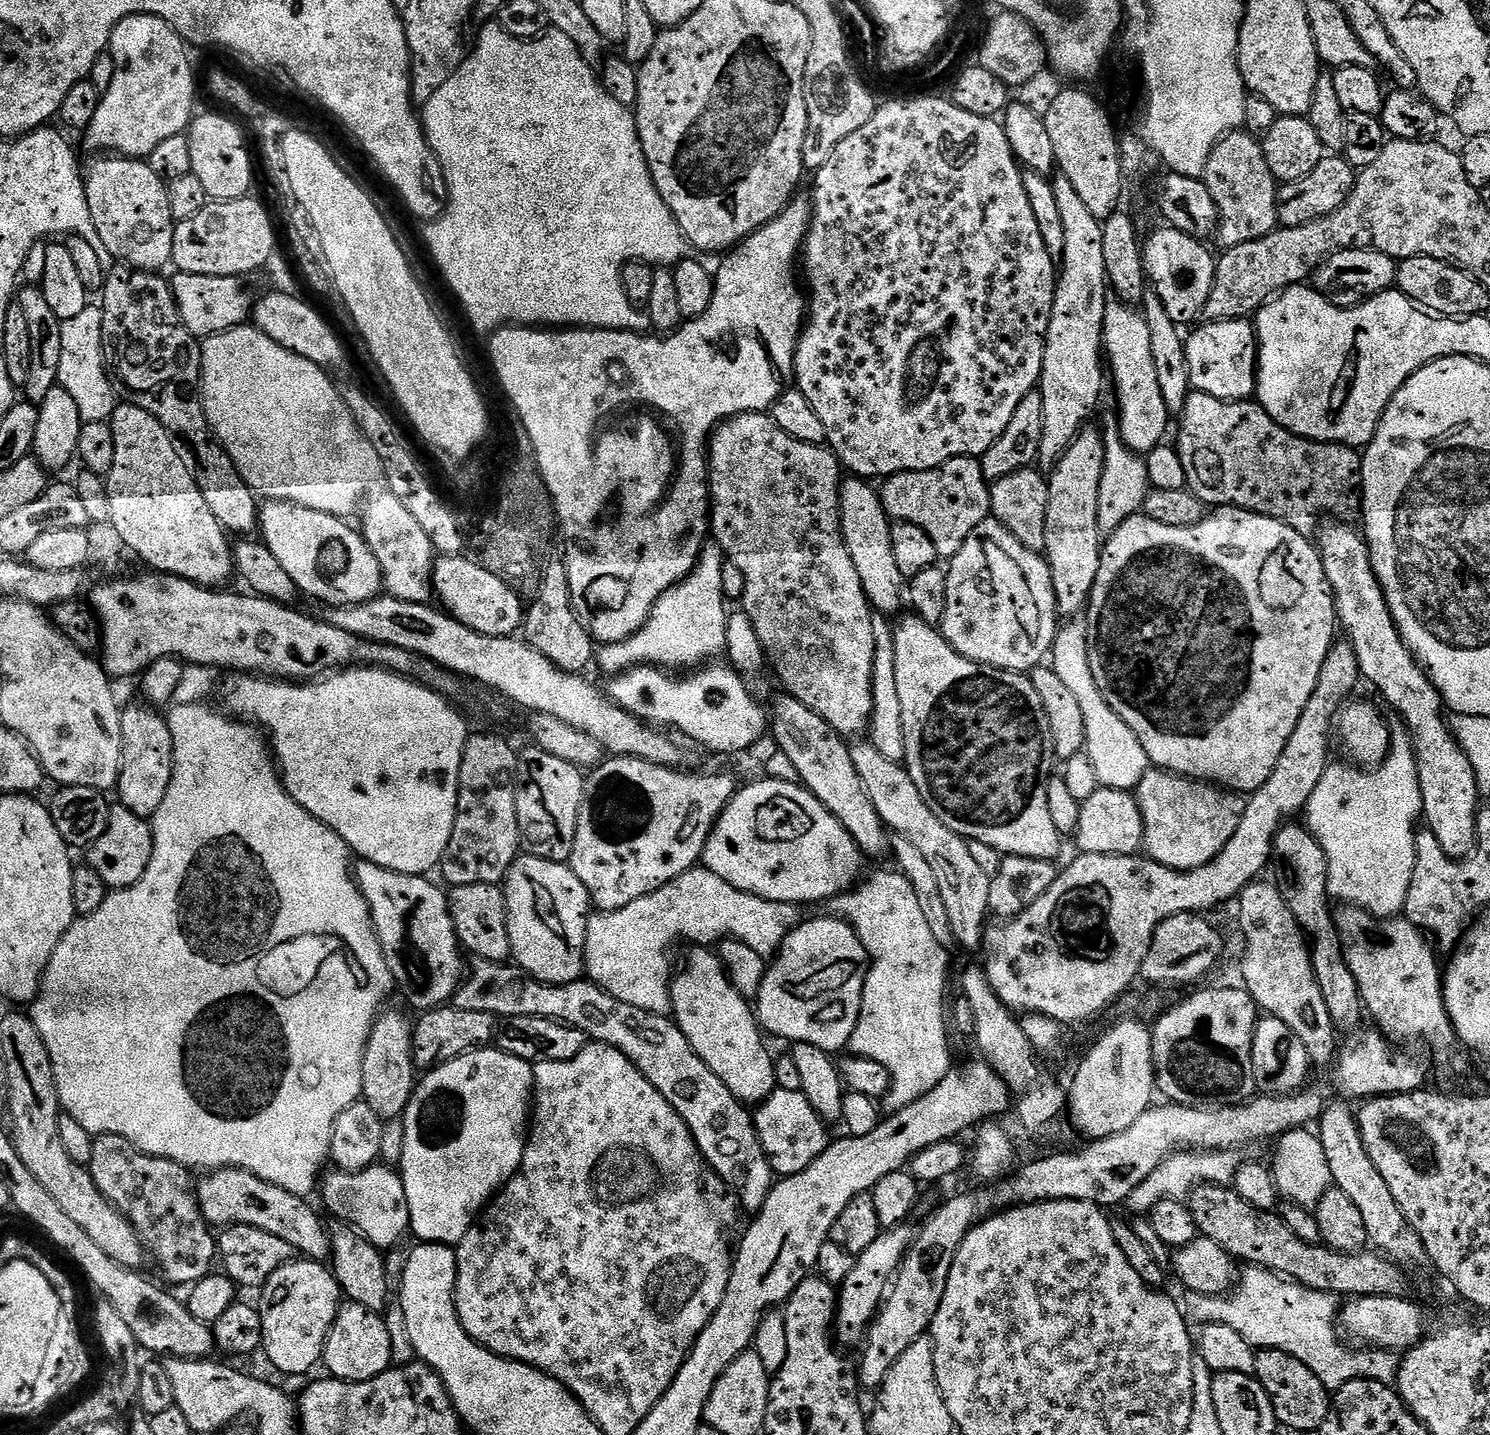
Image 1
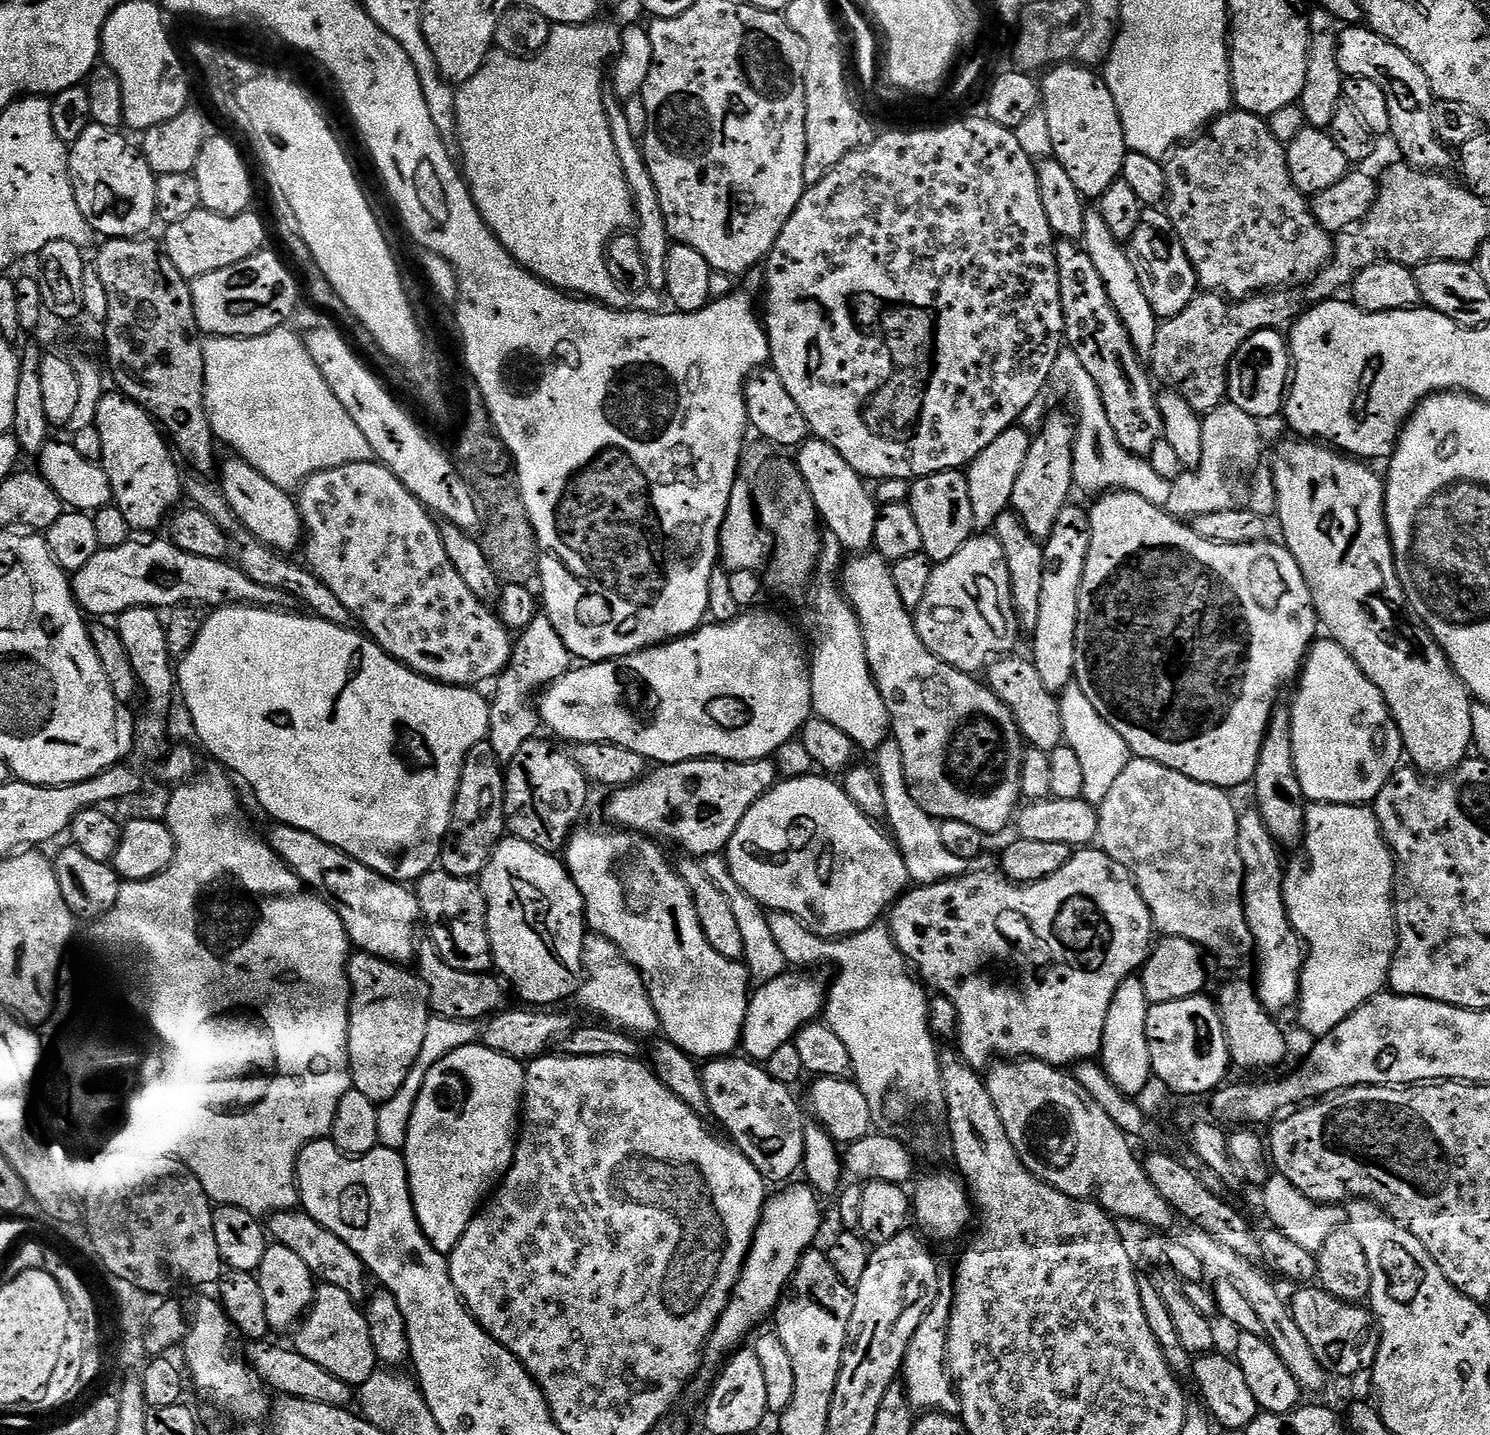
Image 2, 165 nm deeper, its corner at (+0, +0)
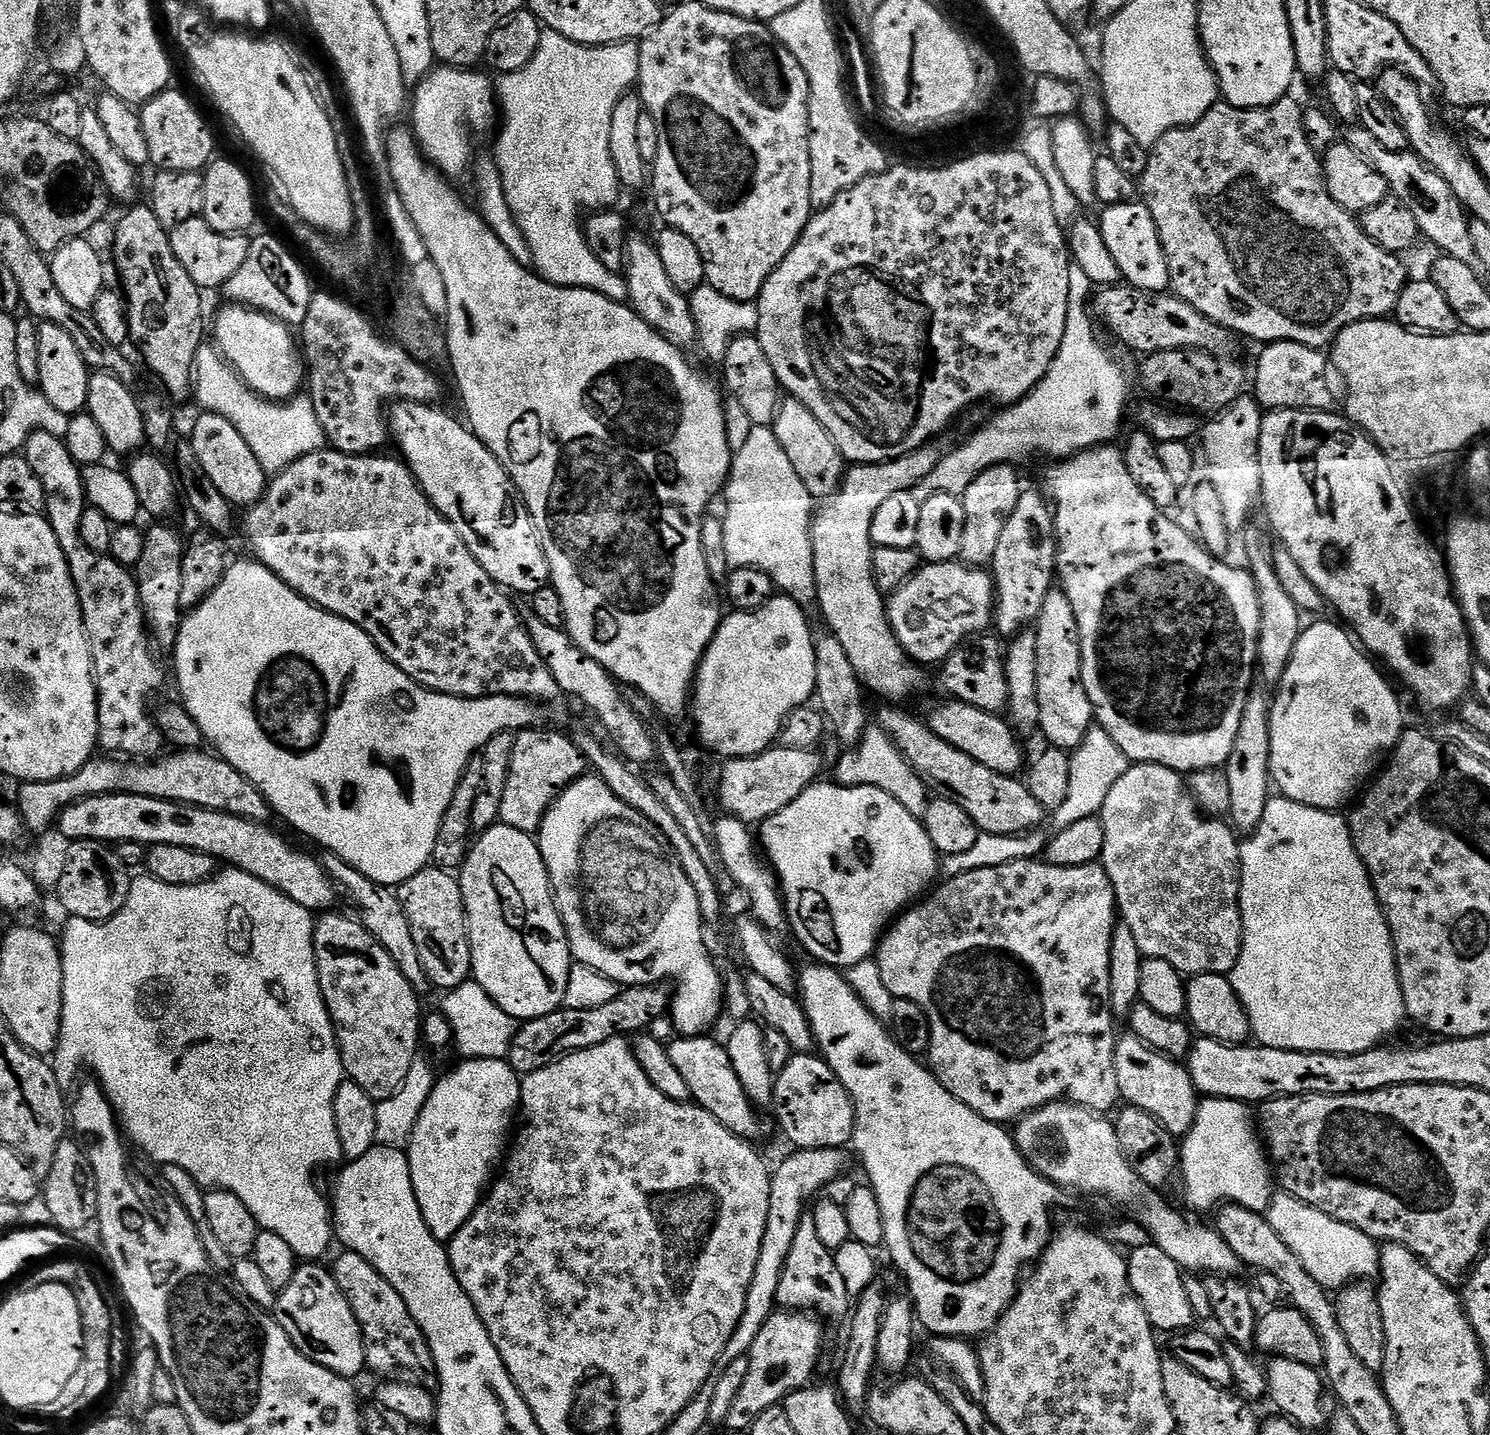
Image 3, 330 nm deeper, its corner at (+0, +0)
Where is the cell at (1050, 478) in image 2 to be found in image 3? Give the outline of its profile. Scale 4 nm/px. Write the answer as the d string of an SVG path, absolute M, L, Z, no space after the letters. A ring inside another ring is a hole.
M1021 491L1018 506L1014 506L1014 514L1010 514L998 537L990 575L996 586L995 631L1001 637L1015 638L1029 626L1035 625L1042 610L1042 602L1046 602L1046 594L1053 591L1052 580L1057 579L1056 514L1043 491Z

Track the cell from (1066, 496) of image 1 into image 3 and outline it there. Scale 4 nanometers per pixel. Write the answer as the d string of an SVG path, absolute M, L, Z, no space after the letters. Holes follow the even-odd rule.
M1053 590L1046 594L1046 602L1042 602L1034 631L1038 638L1039 731L1044 732L1051 747L1074 750L1093 728L1094 713L1082 682L1078 618L1074 618L1074 606L1070 606L1070 598L1063 590Z

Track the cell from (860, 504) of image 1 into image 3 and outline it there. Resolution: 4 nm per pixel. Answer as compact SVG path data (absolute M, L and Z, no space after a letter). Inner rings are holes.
M791 398L785 399L776 412L774 431L778 442L782 442L782 450L786 450L798 478L802 478L802 486L810 490L813 498L827 498L840 491L840 481L844 479L846 461L844 455L834 446L834 438L826 434L822 422L802 406L802 402Z

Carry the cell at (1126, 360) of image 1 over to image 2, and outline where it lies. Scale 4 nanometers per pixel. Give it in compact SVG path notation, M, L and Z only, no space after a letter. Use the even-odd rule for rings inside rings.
M1099 210L1085 211L1084 216L1082 247L1094 261L1094 267L1106 285L1106 294L1110 294L1110 302L1114 302L1114 310L1118 310L1118 318L1122 318L1122 326L1126 326L1126 334L1130 334L1130 342L1137 354L1142 358L1151 357L1161 321L1154 314L1146 293L1142 291L1142 282L1138 282L1138 274L1134 270L1134 262L1130 262L1128 249L1121 240L1114 238L1114 234L1110 234L1110 226L1106 226Z

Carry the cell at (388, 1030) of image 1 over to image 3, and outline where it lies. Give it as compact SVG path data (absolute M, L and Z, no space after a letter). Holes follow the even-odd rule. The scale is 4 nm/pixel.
M324 914L316 920L316 929L314 930L314 954L316 955L316 965L318 966L318 978L320 979L320 989L324 995L324 1001L328 1007L328 1013L332 1019L332 1025L336 1028L336 1042L340 1045L340 1063L344 1065L344 1075L347 1079L352 1080L358 1086L362 1086L362 1090L366 1090L366 1094L370 1094L370 1098L377 1102L383 1102L391 1098L399 1088L404 1087L406 1078L410 1074L413 1064L418 1059L420 1044L422 1045L422 1015L420 1016L420 1000L415 988L406 978L406 974L402 974L402 970L394 962L394 958L390 958L390 954L380 945L376 939L367 932L360 923L359 919L348 916L332 916L336 914Z

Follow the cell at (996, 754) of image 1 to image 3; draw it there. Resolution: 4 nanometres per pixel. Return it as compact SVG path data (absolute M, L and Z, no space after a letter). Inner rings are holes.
M929 442L918 450L896 460L887 460L881 464L857 464L845 471L844 479L840 481L840 491L823 501L824 509L815 513L812 521L812 545L814 546L814 578L816 579L816 604L824 615L827 631L842 642L850 663L858 674L861 684L869 693L877 692L885 696L888 702L904 702L908 695L920 684L921 665L908 659L906 650L898 642L894 630L888 621L885 593L878 590L874 582L872 569L872 535L870 526L874 522L874 514L890 494L911 492L942 462L946 448L940 442Z

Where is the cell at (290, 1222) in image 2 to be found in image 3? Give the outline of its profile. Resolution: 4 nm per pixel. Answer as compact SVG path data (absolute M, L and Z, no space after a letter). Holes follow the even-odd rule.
M347 1250L341 1251L341 1253L341 1256L336 1260L336 1265L331 1265L330 1271L332 1277L338 1282L338 1286L344 1291L344 1297L350 1302L350 1306L354 1310L354 1318L358 1318L358 1326L362 1330L362 1338L364 1339L364 1362L367 1371L369 1373L371 1371L377 1372L380 1378L399 1376L424 1378L420 1376L426 1375L427 1372L429 1374L435 1373L436 1364L432 1360L432 1351L428 1340L418 1326L418 1322L414 1322L402 1294L398 1294L398 1290L378 1270L374 1270L374 1266L370 1266L370 1262L366 1262L366 1258L362 1258L362 1254Z

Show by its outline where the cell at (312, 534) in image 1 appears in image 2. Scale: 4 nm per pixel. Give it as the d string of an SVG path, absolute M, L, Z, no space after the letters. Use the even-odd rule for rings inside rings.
M231 458L219 465L218 468L218 487L224 493L226 502L230 510L266 546L275 548L281 554L292 554L301 547L305 539L304 519L300 516L299 503L289 493L282 491L270 478L258 474L254 466L250 466L244 460Z

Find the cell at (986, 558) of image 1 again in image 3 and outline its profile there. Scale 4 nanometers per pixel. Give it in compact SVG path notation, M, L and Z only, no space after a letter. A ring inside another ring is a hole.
M963 562L951 564L924 564L897 592L887 597L888 621L906 650L908 659L921 665L939 665L965 640L983 633L993 623L996 606L996 586L991 575L983 567L969 566Z

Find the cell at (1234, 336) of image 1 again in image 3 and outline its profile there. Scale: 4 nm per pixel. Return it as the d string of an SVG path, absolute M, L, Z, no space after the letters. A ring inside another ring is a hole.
M1285 340L1264 344L1261 349L1256 360L1254 397L1262 409L1302 408L1313 412L1331 412L1337 407L1338 396L1336 400L1332 384L1328 381L1330 360L1321 349Z

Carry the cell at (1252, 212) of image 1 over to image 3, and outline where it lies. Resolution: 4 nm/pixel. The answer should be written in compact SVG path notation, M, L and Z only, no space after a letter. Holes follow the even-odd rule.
M1286 95L1278 102L1274 102L1265 108L1236 108L1230 103L1218 102L1213 108L1206 110L1206 114L1197 124L1188 124L1185 128L1175 128L1166 134L1162 134L1162 138L1158 138L1158 142L1152 145L1148 153L1149 161L1146 163L1146 170L1138 176L1138 196L1150 210L1150 214L1154 214L1154 226L1158 226L1158 238L1162 238L1162 250L1166 250L1166 266L1170 266L1170 288L1175 295L1181 296L1186 302L1190 302L1190 306L1194 306L1194 310L1198 310L1198 314L1210 318L1215 324L1221 324L1223 328L1227 328L1229 332L1237 337L1249 336L1250 339L1260 340L1259 342L1264 344L1273 344L1279 340L1285 340L1286 342L1298 342L1302 346L1324 350L1331 345L1343 328L1350 326L1354 322L1391 317L1396 311L1398 298L1410 279L1410 273L1404 269L1404 264L1400 261L1403 259L1397 253L1388 252L1382 246L1378 246L1378 242L1374 242L1374 238L1370 238L1364 233L1359 219L1353 213L1347 212L1342 206L1338 206L1338 202L1334 202L1334 198L1330 198L1330 190L1324 181L1324 166L1321 157L1310 146L1310 142L1306 142L1304 108L1298 101L1292 99L1291 95Z

